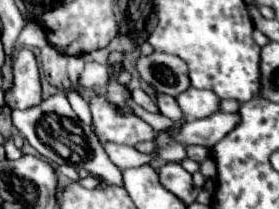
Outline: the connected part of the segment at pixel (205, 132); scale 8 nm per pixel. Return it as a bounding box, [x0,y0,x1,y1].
[172,112,240,148]

